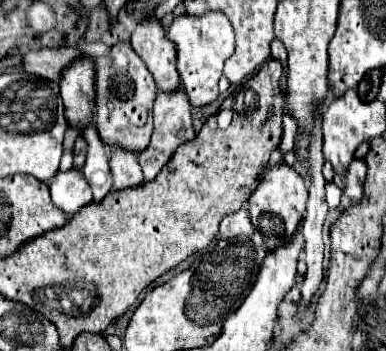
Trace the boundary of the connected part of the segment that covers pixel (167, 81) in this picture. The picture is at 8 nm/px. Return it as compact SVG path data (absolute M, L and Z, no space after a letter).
M158 20L140 24L134 30L130 44L152 72L160 92L178 90L180 78L176 72L176 48L166 40L166 32Z

